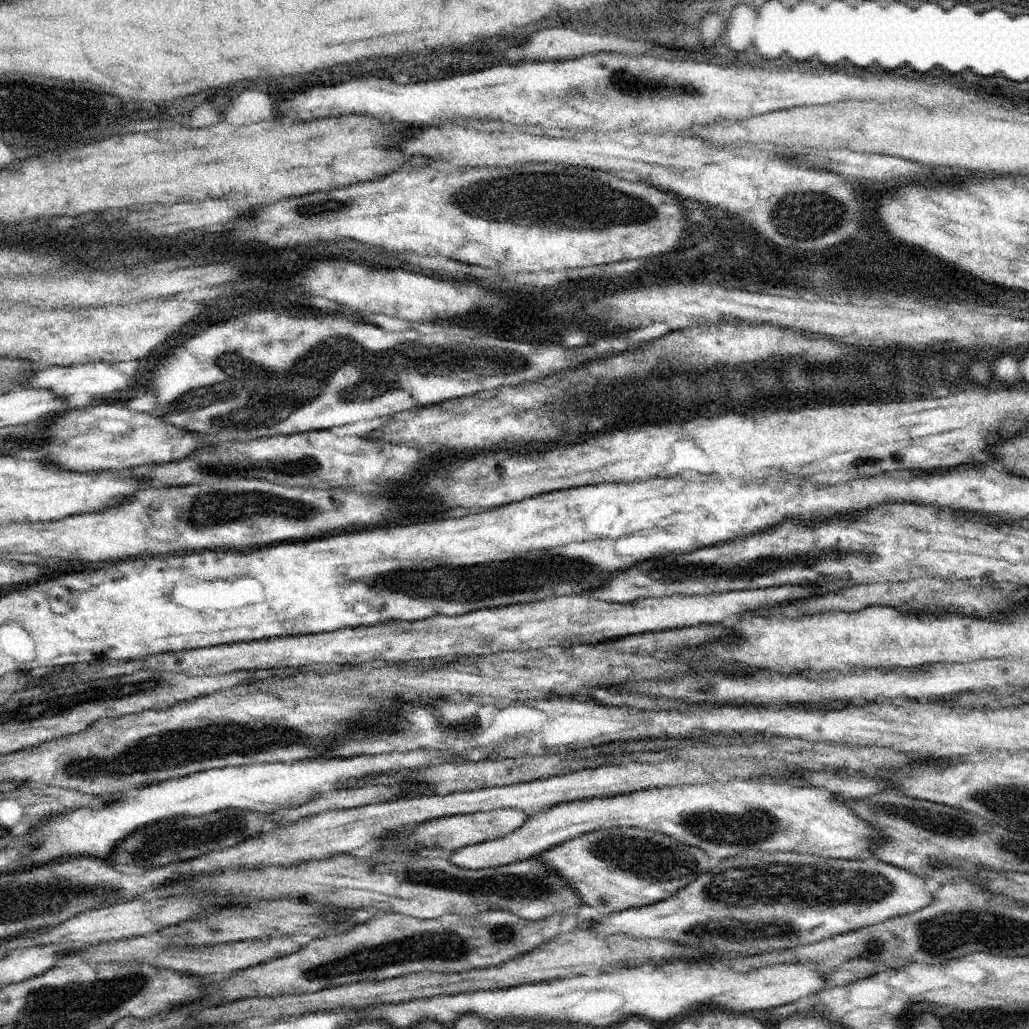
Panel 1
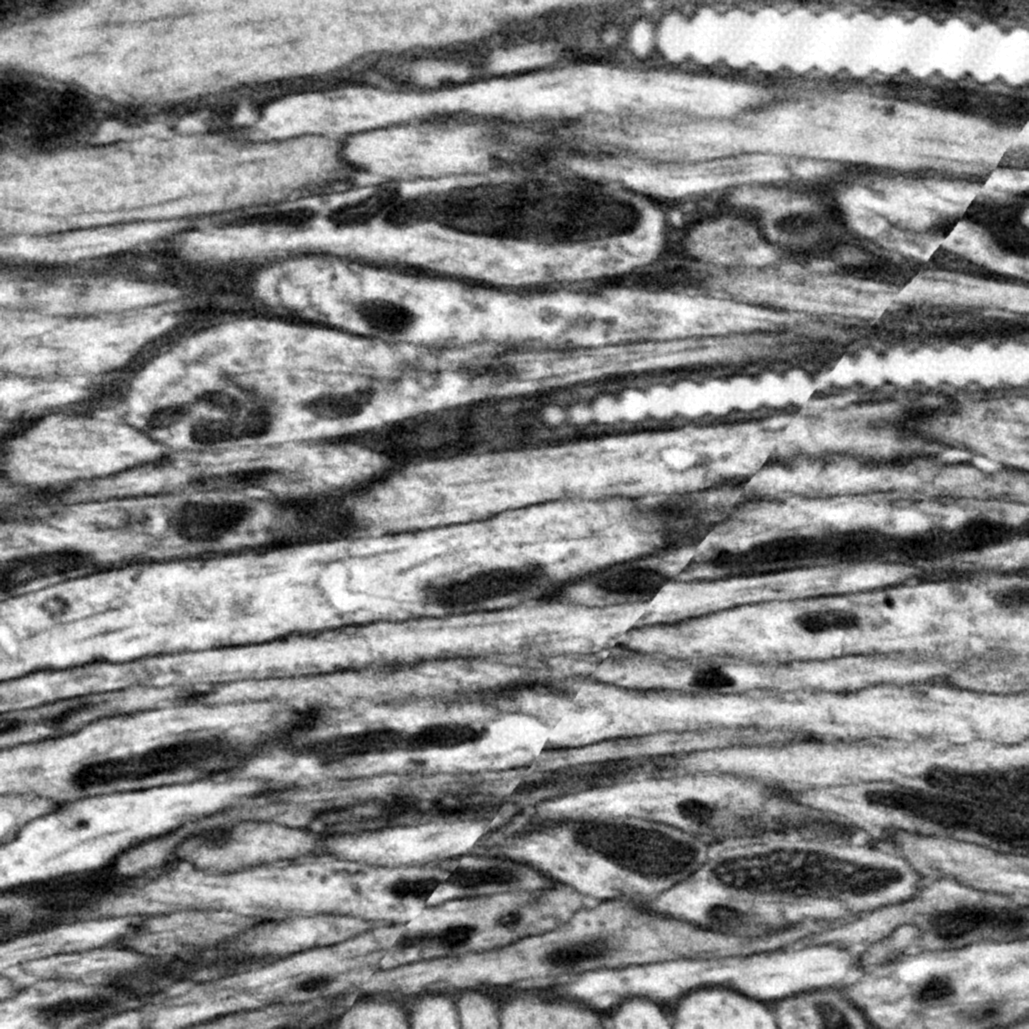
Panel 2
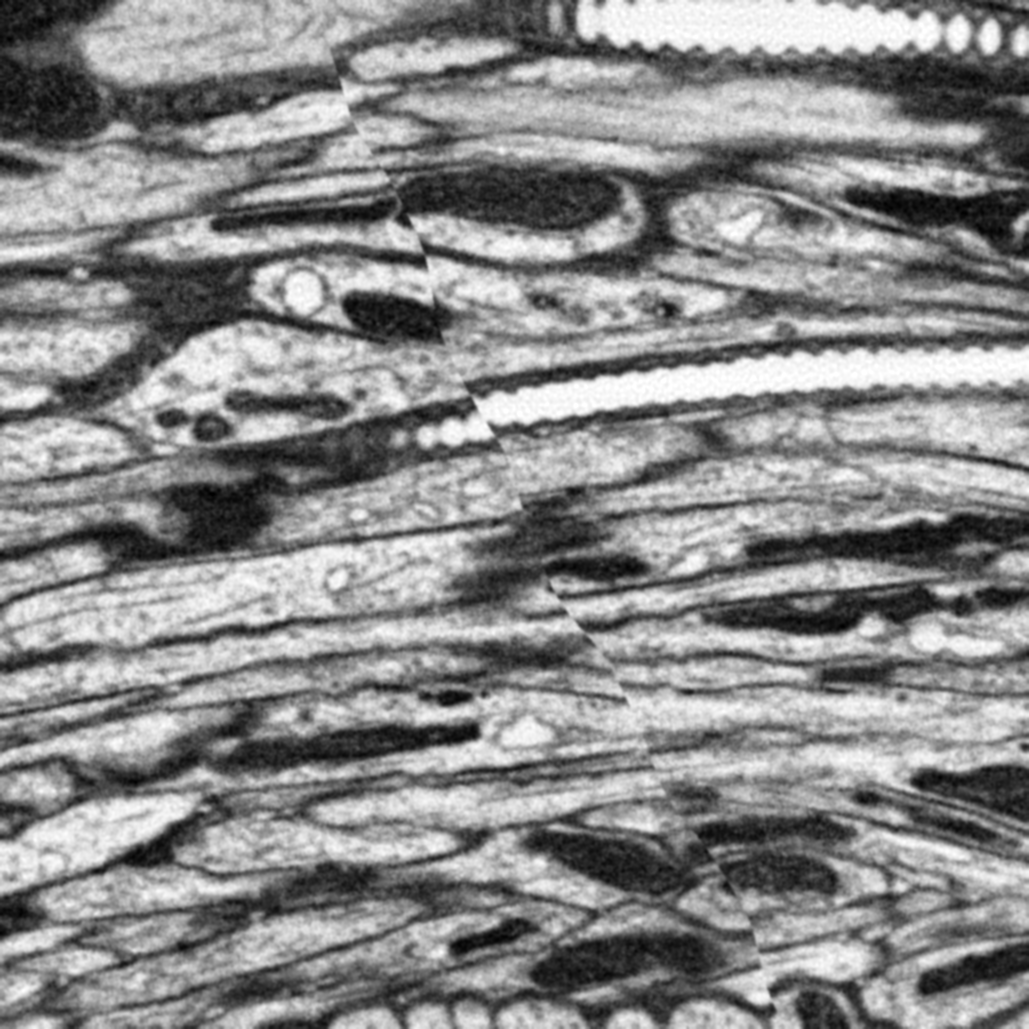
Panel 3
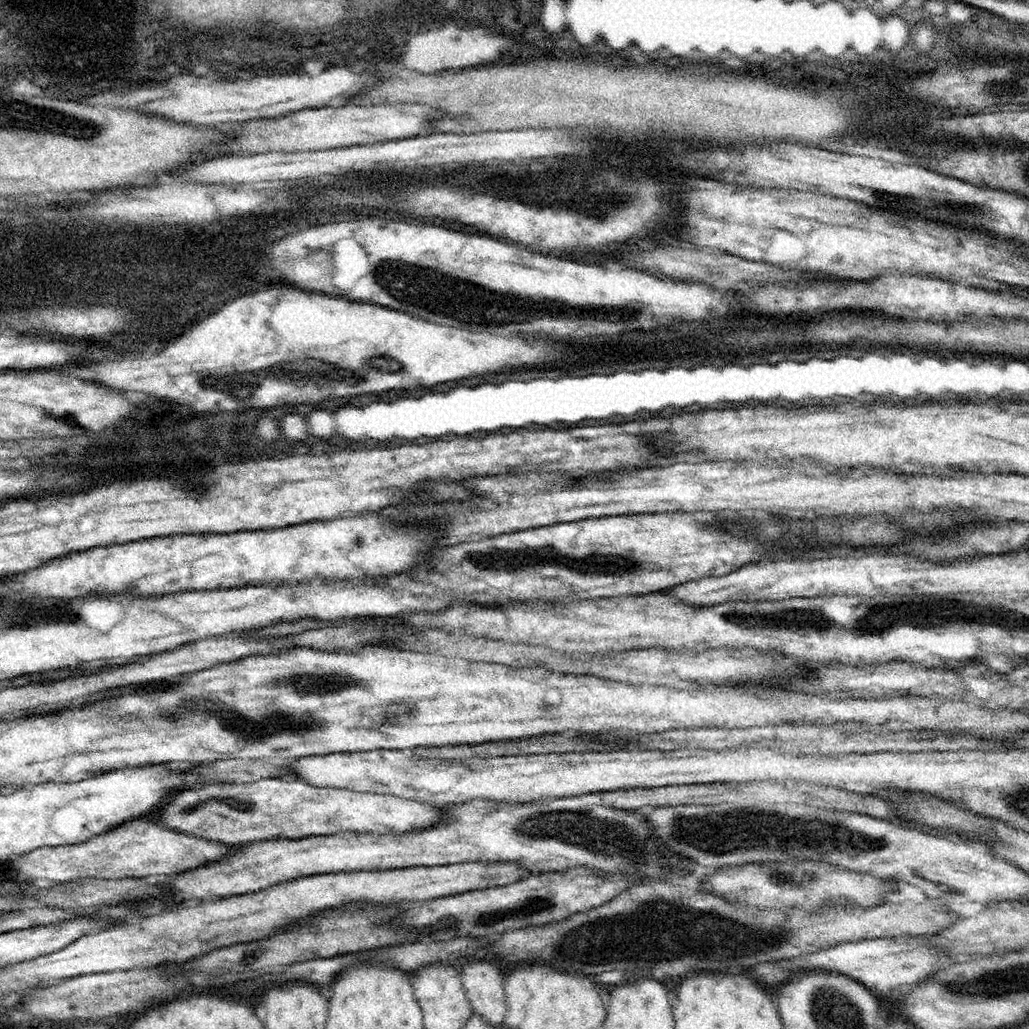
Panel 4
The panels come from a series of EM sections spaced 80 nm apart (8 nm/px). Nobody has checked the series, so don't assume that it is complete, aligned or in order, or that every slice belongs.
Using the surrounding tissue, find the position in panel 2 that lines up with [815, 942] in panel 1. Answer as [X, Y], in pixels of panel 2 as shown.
[822, 933]

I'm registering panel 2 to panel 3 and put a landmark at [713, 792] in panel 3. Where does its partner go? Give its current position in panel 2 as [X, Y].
[723, 790]

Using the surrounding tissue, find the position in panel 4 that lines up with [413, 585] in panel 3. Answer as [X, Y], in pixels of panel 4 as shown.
[442, 559]

